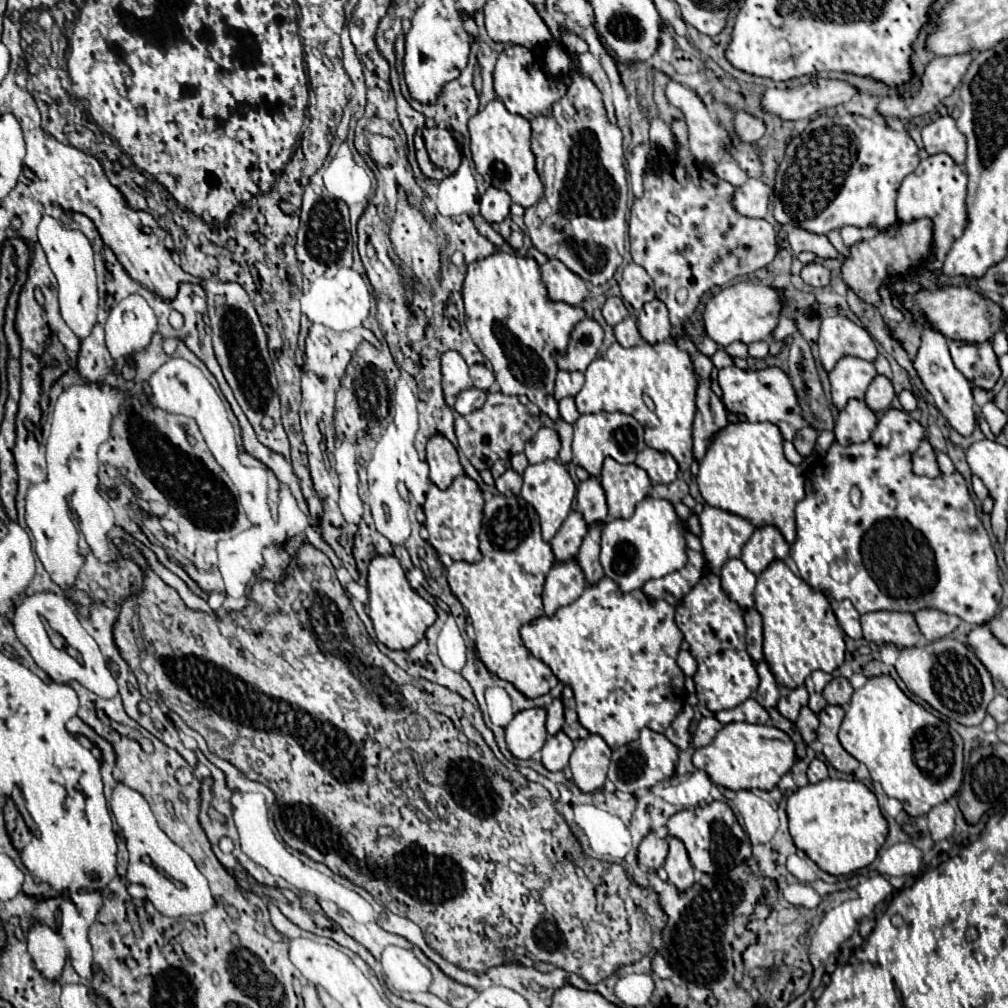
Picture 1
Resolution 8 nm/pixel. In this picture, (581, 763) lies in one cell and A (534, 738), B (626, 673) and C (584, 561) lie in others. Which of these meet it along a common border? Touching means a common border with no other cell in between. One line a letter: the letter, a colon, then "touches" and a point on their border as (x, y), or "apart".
A: apart
B: touches (603, 740)
C: apart

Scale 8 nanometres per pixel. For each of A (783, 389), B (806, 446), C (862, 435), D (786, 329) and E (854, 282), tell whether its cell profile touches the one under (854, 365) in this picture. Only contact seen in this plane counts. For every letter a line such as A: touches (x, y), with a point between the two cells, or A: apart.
A: apart
B: apart
C: touches (850, 400)
D: apart
E: apart

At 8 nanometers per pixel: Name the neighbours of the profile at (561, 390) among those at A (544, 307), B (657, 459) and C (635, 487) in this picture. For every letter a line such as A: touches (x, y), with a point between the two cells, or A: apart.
A: touches (554, 386)
B: apart
C: apart

